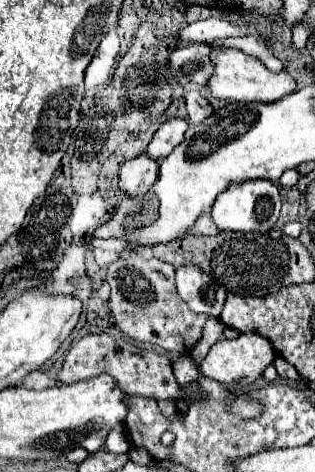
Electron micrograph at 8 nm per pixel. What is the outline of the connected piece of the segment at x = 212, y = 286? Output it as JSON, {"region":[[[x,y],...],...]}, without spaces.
{"region":[[[184,266],[176,270],[176,286],[182,300],[194,310],[208,316],[220,316],[224,302],[226,302],[226,290],[216,284],[208,274],[204,274],[196,266]]]}

